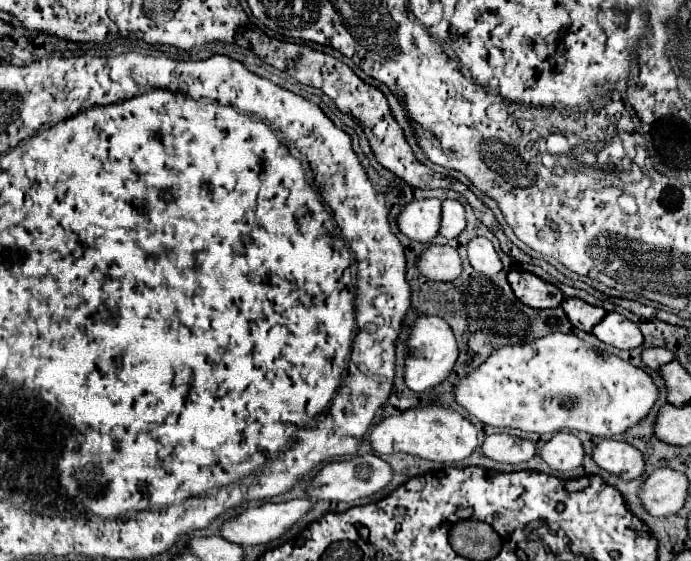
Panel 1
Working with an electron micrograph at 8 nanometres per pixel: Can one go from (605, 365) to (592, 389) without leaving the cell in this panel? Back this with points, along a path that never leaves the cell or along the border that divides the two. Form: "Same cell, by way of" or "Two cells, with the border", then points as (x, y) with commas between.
Same cell, by way of (594, 376)

